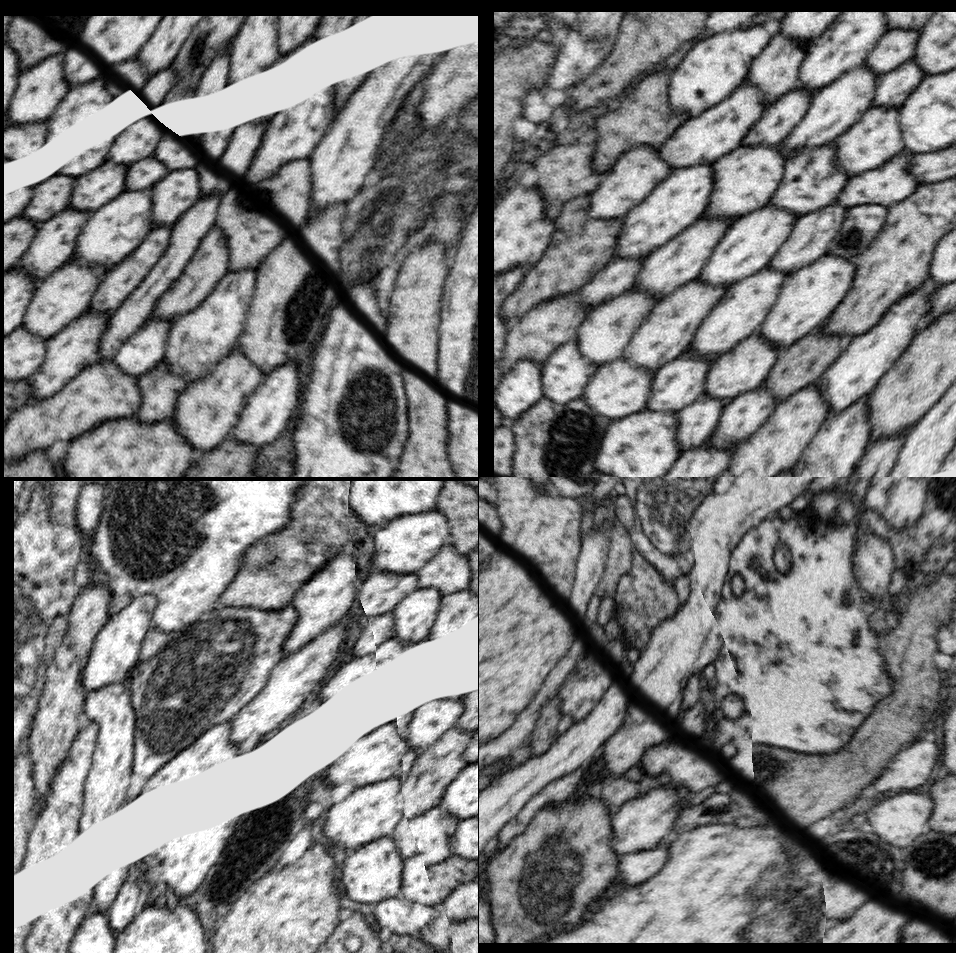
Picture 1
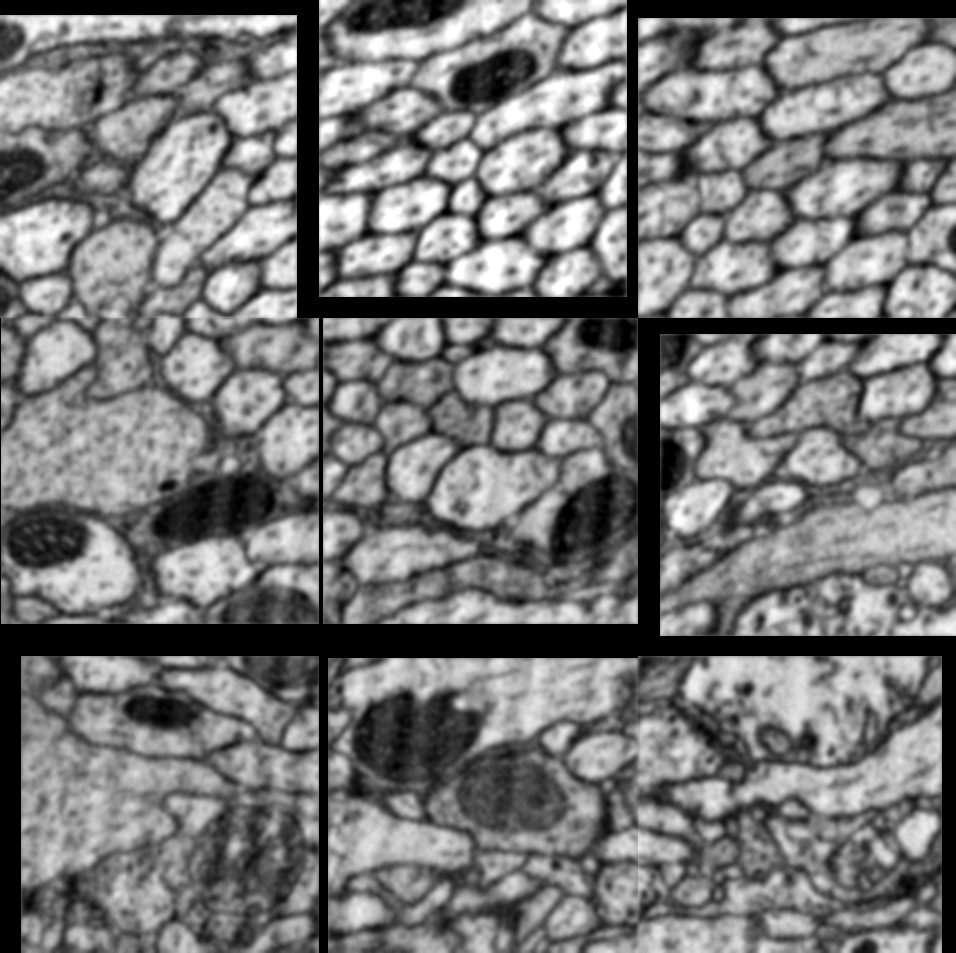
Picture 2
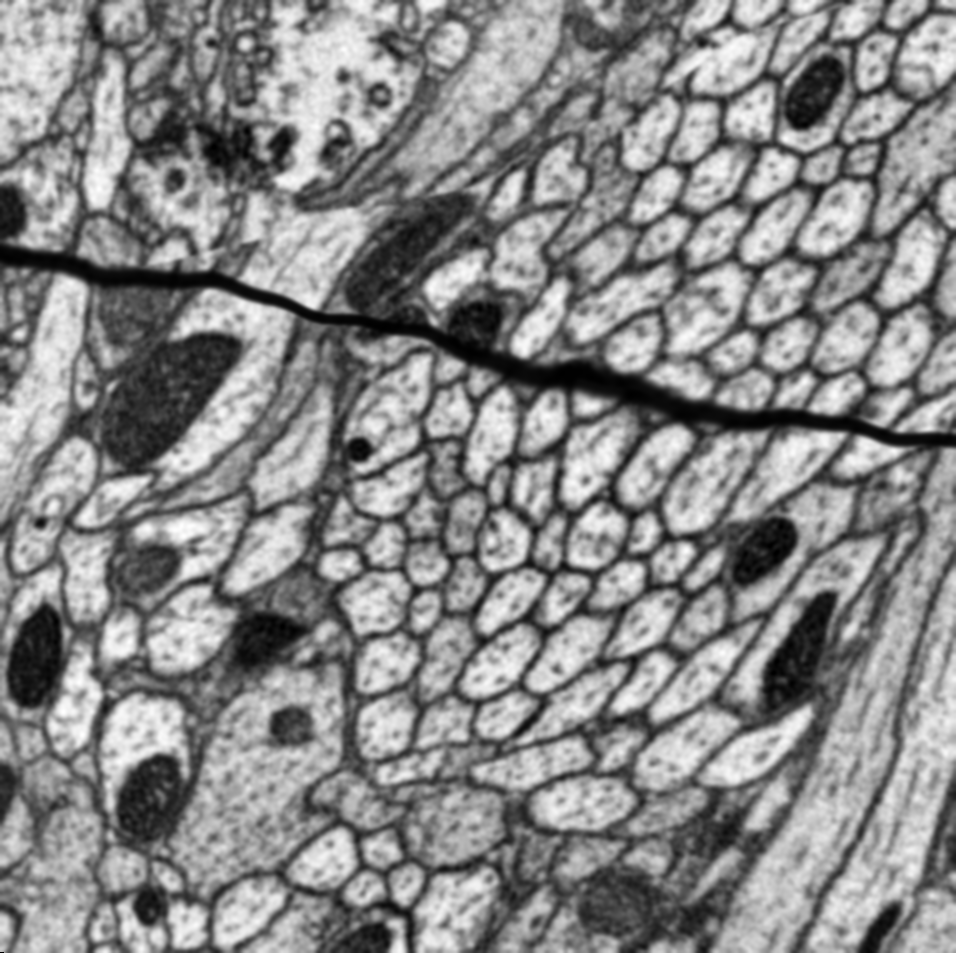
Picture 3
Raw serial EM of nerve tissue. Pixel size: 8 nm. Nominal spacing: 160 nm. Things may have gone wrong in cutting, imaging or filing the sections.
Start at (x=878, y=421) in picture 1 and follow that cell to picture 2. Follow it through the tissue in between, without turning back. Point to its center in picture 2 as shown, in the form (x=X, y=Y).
(x=870, y=46)

